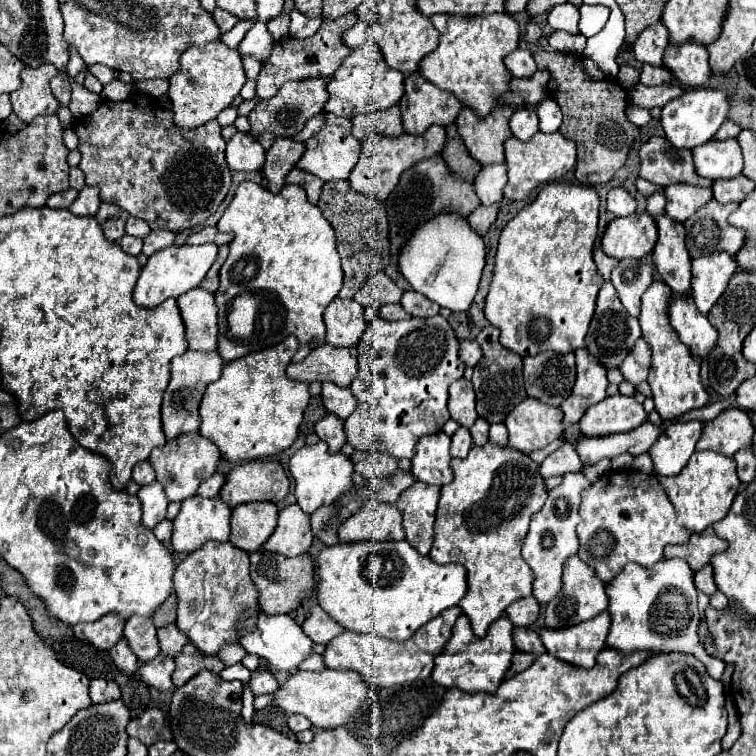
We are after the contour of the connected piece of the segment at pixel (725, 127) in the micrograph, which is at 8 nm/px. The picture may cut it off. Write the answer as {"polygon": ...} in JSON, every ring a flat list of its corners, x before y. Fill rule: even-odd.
{"polygon":[[726,120,722,126,720,126,720,130,718,130,718,134,714,136,716,140,726,140,726,138,736,138,738,134,740,134,740,124,736,124,734,120]]}

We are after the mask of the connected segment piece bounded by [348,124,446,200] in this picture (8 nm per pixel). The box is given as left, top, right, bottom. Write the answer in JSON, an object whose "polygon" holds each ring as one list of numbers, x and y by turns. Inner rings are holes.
{"polygon":[[430,126,424,134,414,136,414,134,402,134,398,138,390,138,390,136,382,136,382,134,372,134,362,142,362,154,360,160,356,162,356,166,350,172,350,186,352,190,358,192,366,192,378,200,386,200,388,194,394,190,394,186,398,184,398,176,402,174,402,170,408,170,410,166,414,166,414,162,426,158,426,156,436,156,442,152,442,142,446,138,444,126]]}

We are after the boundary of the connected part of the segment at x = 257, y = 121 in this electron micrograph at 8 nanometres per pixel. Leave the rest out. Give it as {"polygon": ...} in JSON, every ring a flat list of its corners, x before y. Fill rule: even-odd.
{"polygon":[[310,78,310,80,296,80,296,82,286,82,278,90,278,94,270,100,262,100,252,112,250,112,250,134,262,142,262,146,268,150,278,136,296,136,304,124,320,114,326,104,326,82,328,78]]}

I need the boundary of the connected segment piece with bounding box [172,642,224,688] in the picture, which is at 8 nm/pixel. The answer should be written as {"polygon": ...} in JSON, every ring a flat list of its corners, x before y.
{"polygon":[[186,644,180,654,176,656,176,670,172,674,172,682,174,686,182,686,186,684,190,678,194,678,194,674,198,674,198,670,214,670,214,672,222,672,224,670,224,662,218,656,206,656,202,654,194,644]]}

